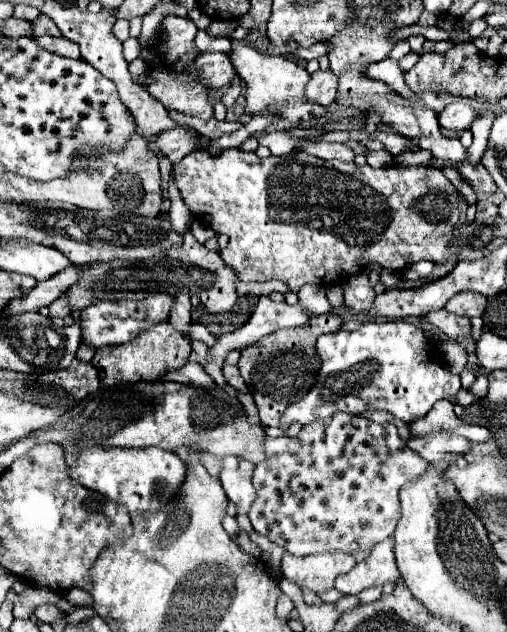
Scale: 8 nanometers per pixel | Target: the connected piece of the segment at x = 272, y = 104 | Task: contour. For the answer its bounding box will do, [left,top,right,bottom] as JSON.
[228,46,326,124]

